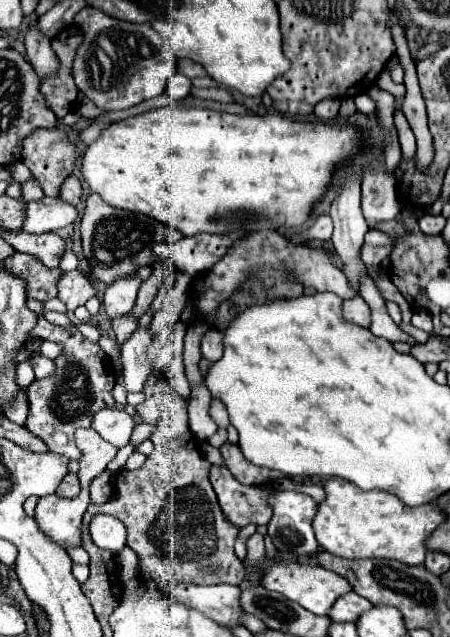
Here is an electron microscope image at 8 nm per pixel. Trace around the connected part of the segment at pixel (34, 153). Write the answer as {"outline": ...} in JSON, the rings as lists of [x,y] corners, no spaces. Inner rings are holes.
{"outline":[[[61,129],[35,131],[23,141],[21,161],[31,169],[41,189],[49,197],[59,195],[59,187],[75,167],[75,145]]]}

